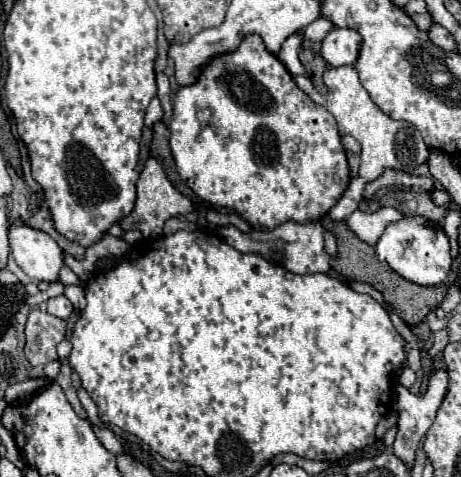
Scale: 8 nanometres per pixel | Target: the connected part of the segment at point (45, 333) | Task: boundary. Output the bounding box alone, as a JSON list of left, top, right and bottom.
[24,307,66,367]

